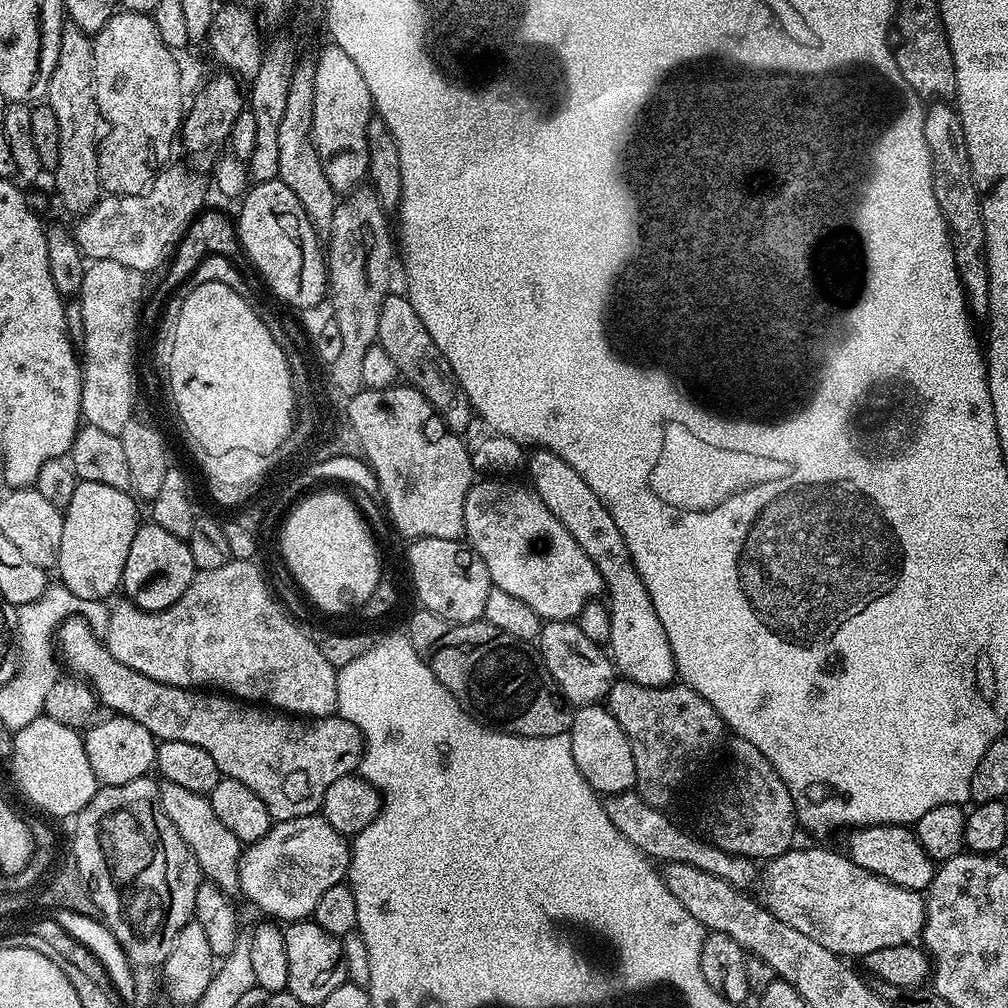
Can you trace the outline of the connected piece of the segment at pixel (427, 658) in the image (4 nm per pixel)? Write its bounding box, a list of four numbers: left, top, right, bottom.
[408,610,573,738]

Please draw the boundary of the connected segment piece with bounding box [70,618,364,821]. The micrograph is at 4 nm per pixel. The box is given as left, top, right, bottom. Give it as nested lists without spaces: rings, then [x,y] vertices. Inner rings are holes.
[[[73,619],[70,627],[71,671],[95,688],[103,704],[92,715],[92,724],[110,722],[114,714],[129,716],[141,726],[146,726],[146,730],[150,730],[157,741],[173,740],[202,746],[202,750],[214,758],[221,777],[242,782],[242,786],[250,786],[250,790],[254,790],[254,794],[266,802],[273,821],[317,815],[324,807],[326,790],[330,790],[330,785],[338,782],[340,776],[355,773],[360,767],[360,758],[364,755],[364,738],[355,726],[338,714],[304,719],[295,714],[277,714],[264,706],[249,706],[245,701],[212,690],[193,690],[154,682],[154,678],[146,678],[146,674],[138,674],[138,670],[130,670],[130,666],[122,666],[122,662],[110,654],[107,643],[103,639],[96,640],[97,629],[92,628],[87,620]]]

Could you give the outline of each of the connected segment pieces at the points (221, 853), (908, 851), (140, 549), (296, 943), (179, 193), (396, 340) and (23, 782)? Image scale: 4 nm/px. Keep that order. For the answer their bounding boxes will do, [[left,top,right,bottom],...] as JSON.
[[160,780,242,893],[846,824,937,893],[122,522,198,612],[283,918,348,1006],[74,168,205,274],[377,294,474,434],[10,716,98,816]]

